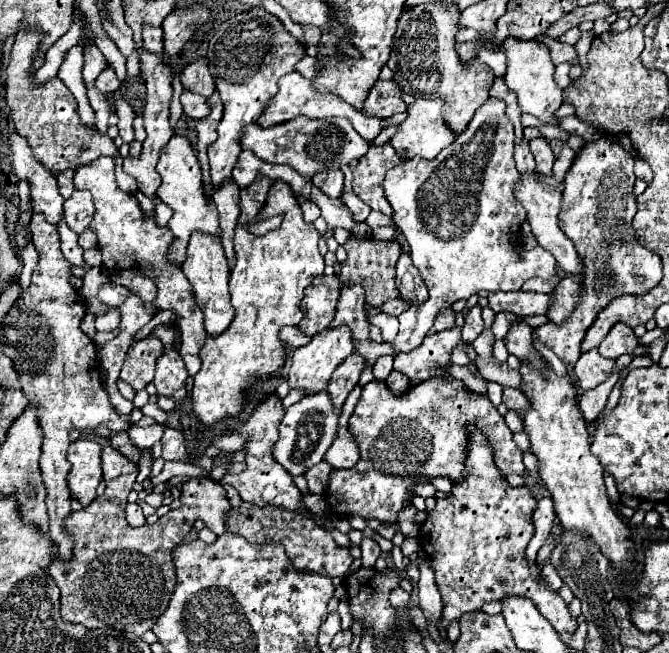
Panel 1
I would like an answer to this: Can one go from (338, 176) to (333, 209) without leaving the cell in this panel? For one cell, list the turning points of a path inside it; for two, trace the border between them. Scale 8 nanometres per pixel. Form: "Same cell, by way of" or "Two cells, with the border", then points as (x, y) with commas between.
Two cells, with the border (315, 186), (318, 189), (320, 189), (322, 193), (328, 195), (328, 197), (341, 198)

